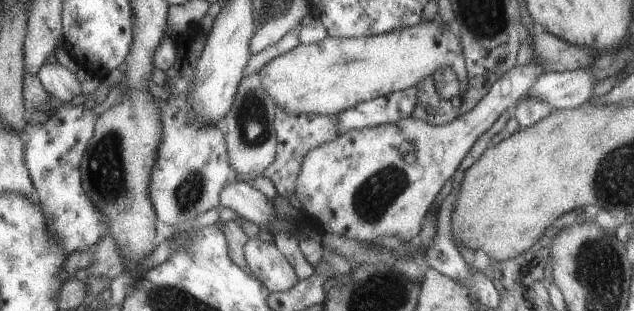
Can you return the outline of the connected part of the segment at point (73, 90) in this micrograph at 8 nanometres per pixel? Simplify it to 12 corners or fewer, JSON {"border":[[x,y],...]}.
{"border":[[58,63],[38,74],[48,93],[61,103],[80,99],[80,77]]}

